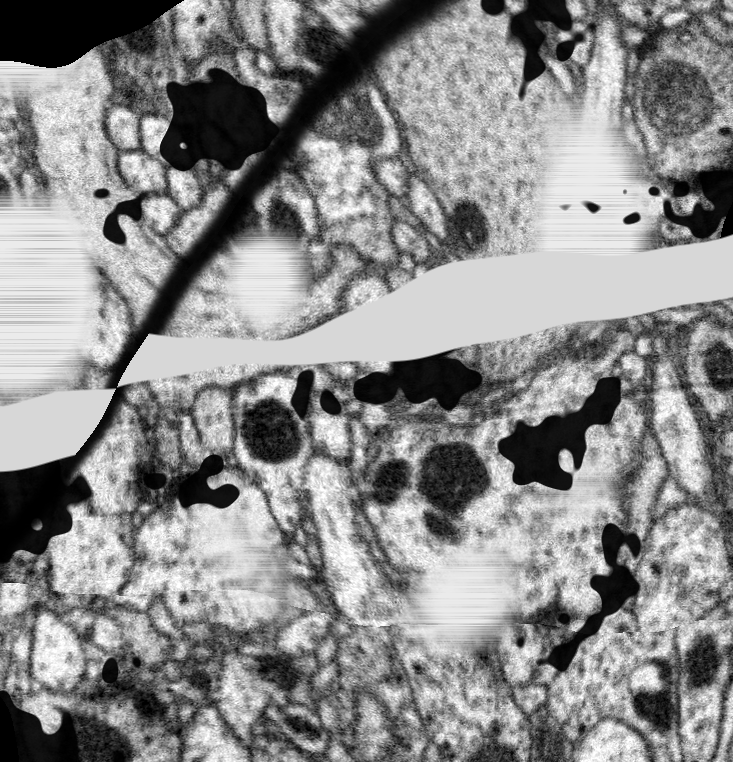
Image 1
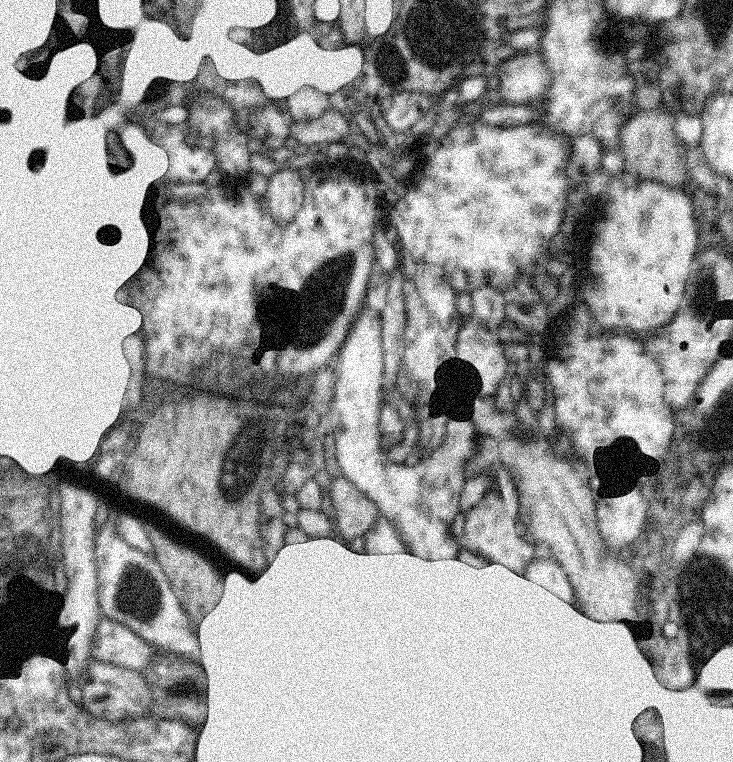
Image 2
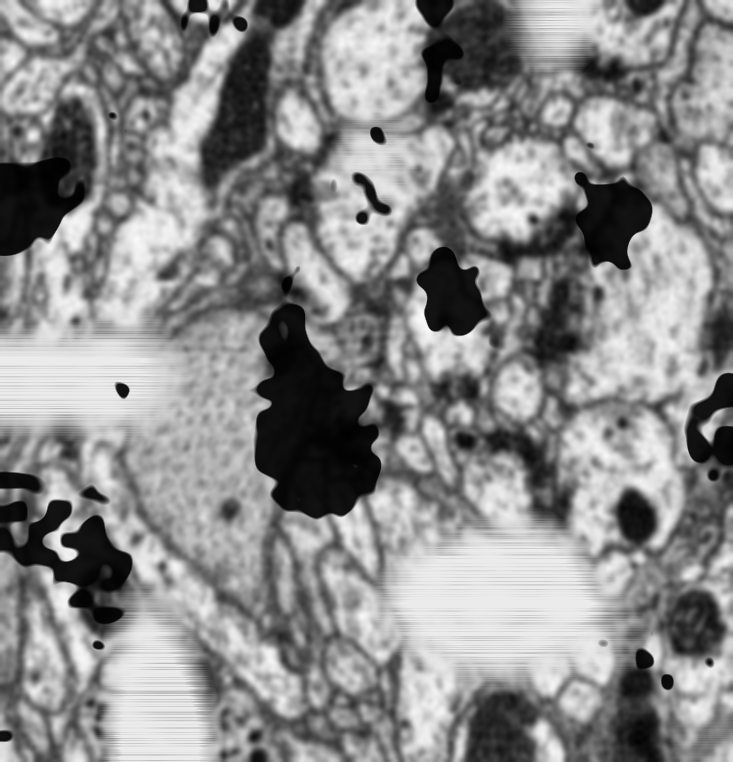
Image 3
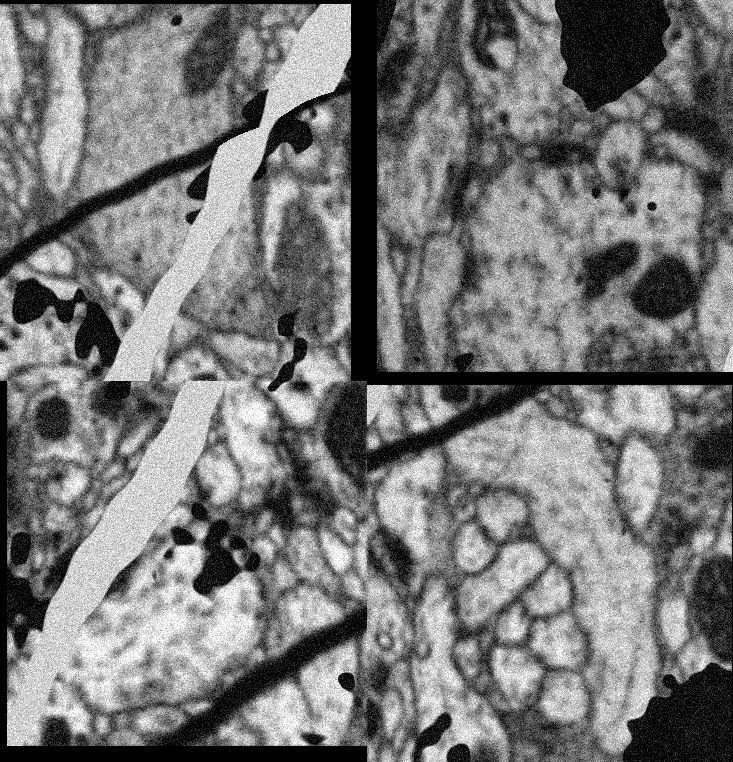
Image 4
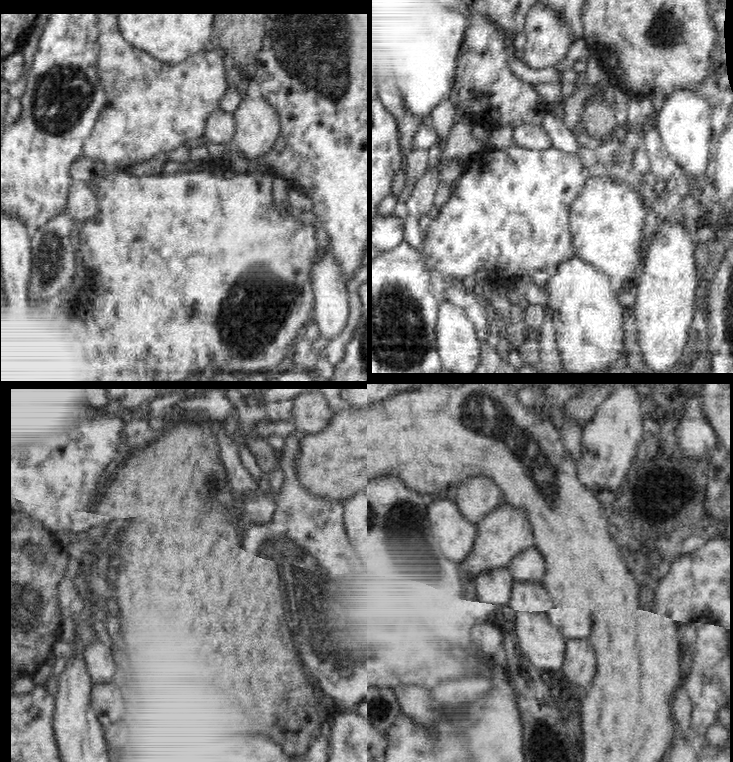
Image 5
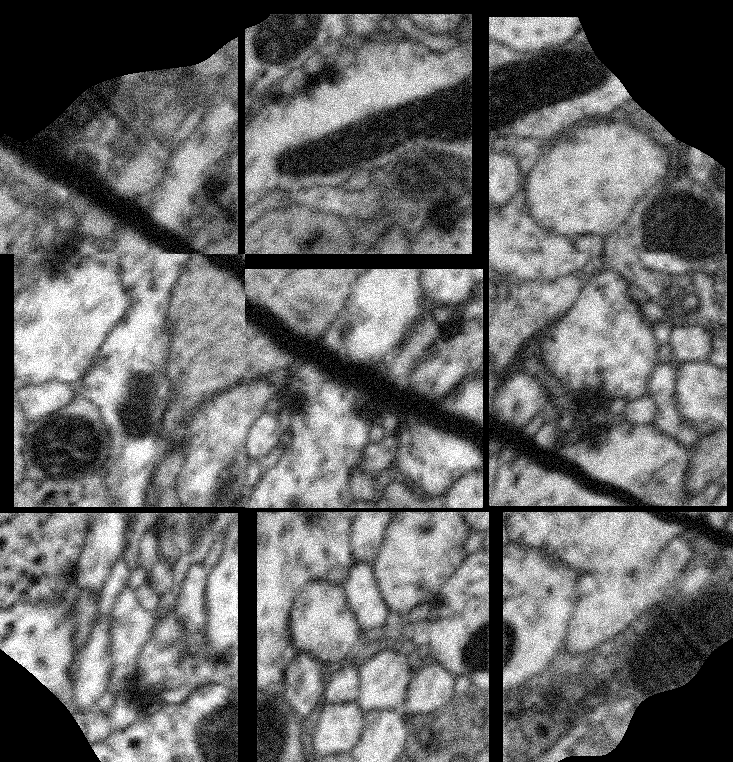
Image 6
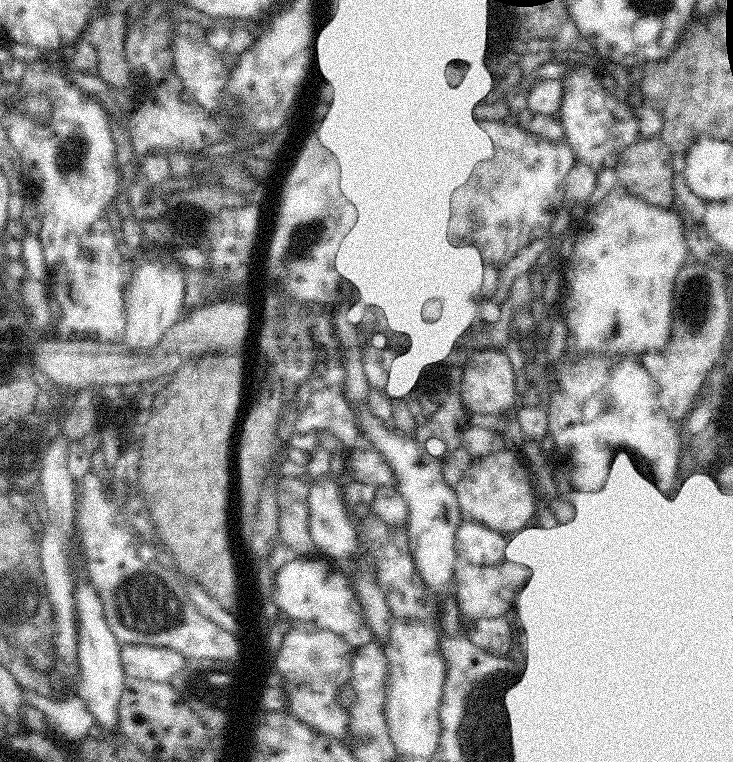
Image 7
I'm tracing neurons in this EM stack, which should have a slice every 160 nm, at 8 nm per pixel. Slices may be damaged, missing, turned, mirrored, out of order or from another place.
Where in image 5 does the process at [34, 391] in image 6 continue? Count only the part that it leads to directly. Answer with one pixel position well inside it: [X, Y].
[99, 657]

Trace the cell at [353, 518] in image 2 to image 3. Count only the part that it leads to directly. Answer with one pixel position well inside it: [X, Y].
[412, 449]

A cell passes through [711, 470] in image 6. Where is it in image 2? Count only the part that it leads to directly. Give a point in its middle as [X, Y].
[649, 140]

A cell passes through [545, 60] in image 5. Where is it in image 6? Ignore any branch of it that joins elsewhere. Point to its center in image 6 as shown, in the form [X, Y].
[692, 344]

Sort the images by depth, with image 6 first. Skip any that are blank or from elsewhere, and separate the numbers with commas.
6, 3, 7, 2, 4, 1, 5

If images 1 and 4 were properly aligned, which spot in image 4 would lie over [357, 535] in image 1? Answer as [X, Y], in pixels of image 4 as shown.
[703, 246]

